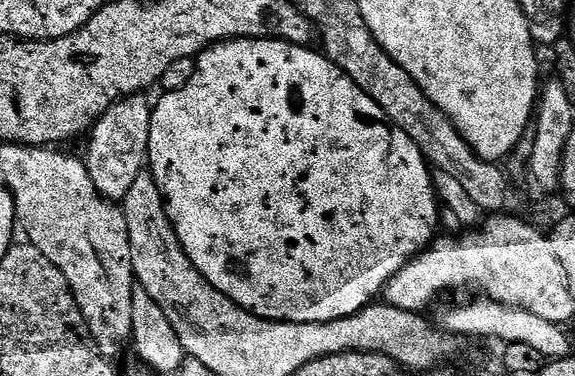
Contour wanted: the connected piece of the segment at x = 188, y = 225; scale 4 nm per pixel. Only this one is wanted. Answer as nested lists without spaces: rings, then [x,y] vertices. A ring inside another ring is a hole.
[[[232,38],[208,46],[194,61],[195,71],[189,82],[177,91],[164,93],[161,97],[163,99],[159,103],[157,101],[154,103],[151,111],[151,127],[149,128],[149,148],[147,149],[149,173],[157,180],[157,188],[161,188],[161,196],[165,200],[167,215],[177,232],[177,240],[181,240],[181,248],[185,248],[185,256],[189,256],[189,260],[193,260],[197,272],[201,272],[201,276],[205,276],[205,280],[209,280],[209,284],[213,284],[213,288],[217,288],[217,292],[229,296],[229,300],[233,300],[241,308],[248,310],[250,314],[257,315],[258,318],[268,318],[274,322],[332,322],[353,316],[372,305],[382,295],[389,280],[393,276],[397,276],[397,272],[401,272],[407,262],[410,262],[422,250],[427,249],[437,237],[435,229],[439,226],[441,203],[435,192],[435,183],[432,171],[429,169],[429,163],[420,154],[417,144],[401,128],[387,121],[385,112],[381,107],[361,88],[357,88],[357,84],[353,84],[349,75],[341,68],[334,66],[326,54],[318,49],[295,46],[292,42],[282,42],[279,38]]]

